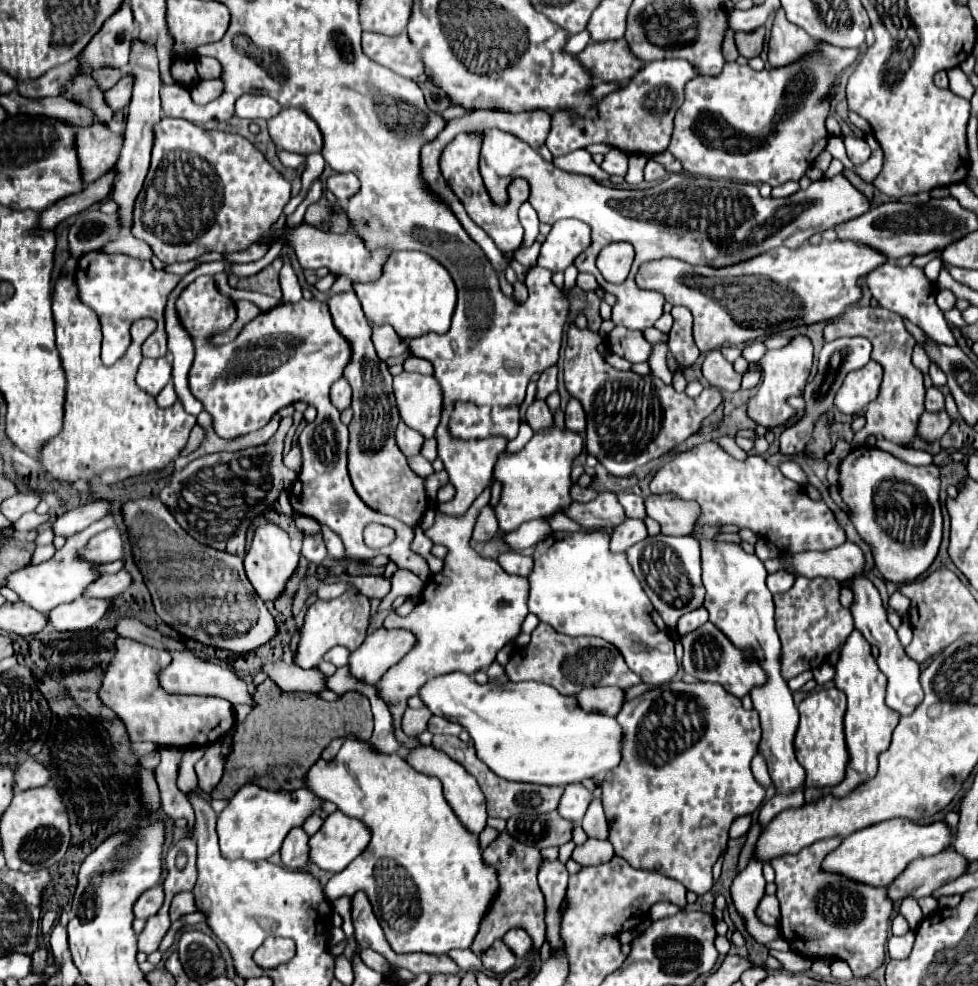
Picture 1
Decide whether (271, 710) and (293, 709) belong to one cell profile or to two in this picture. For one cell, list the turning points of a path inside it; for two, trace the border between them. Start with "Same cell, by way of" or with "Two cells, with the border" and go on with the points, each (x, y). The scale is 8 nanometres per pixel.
Same cell, by way of (282, 710)

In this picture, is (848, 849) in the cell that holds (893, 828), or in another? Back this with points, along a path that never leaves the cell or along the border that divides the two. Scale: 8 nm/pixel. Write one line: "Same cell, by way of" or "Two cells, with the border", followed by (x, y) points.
Same cell, by way of (868, 836)

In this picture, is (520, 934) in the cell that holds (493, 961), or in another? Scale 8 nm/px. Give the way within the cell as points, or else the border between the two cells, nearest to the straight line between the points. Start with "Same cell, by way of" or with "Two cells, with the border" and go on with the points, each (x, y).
Two cells, with the border (502, 938), (504, 940), (504, 943), (508, 944), (508, 947), (510, 947), (510, 949), (514, 952), (514, 955), (516, 955), (516, 957), (519, 960)

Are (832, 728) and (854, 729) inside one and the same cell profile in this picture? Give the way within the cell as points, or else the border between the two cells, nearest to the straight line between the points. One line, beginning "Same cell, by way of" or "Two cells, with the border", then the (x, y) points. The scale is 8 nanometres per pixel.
Two cells, with the border (805, 789), (820, 789), (839, 785), (846, 776), (846, 769), (850, 761), (843, 724), (847, 709), (847, 697), (843, 691), (832, 685)

